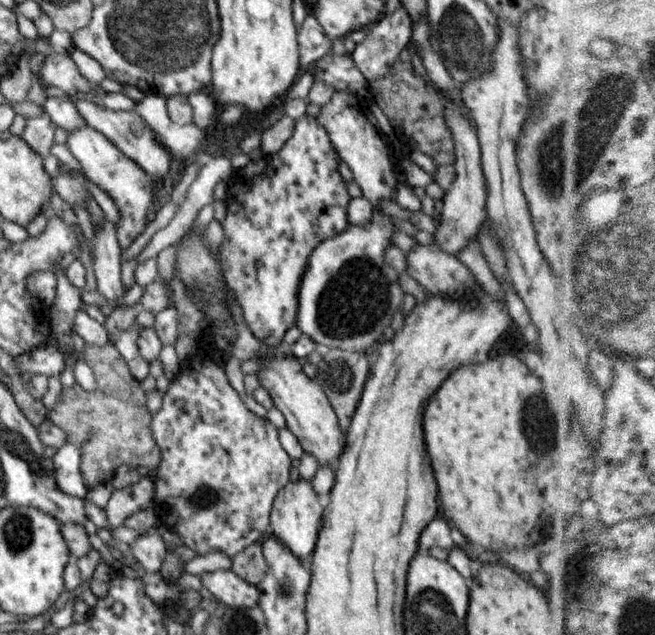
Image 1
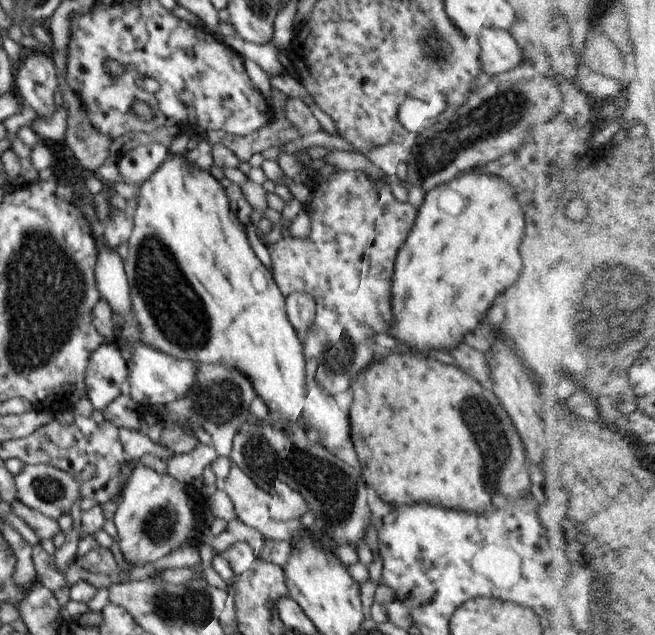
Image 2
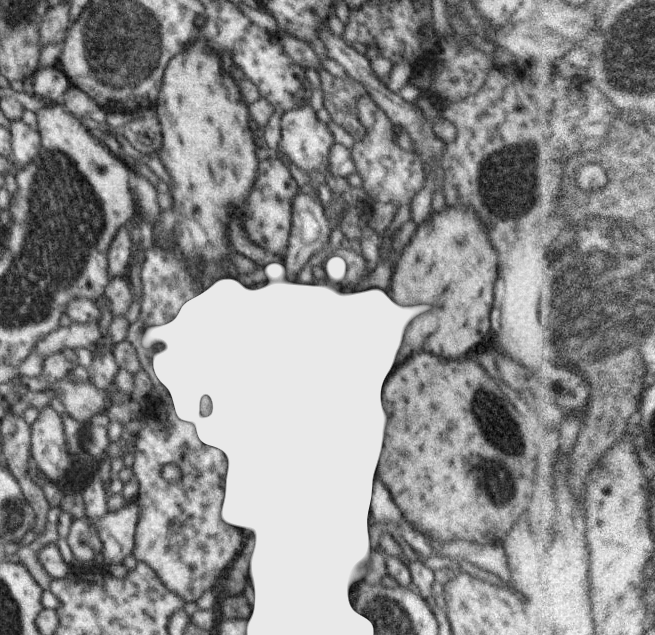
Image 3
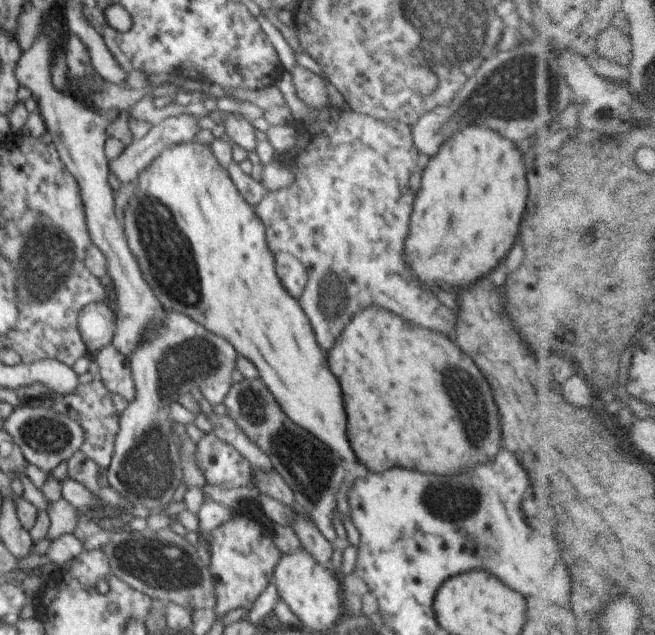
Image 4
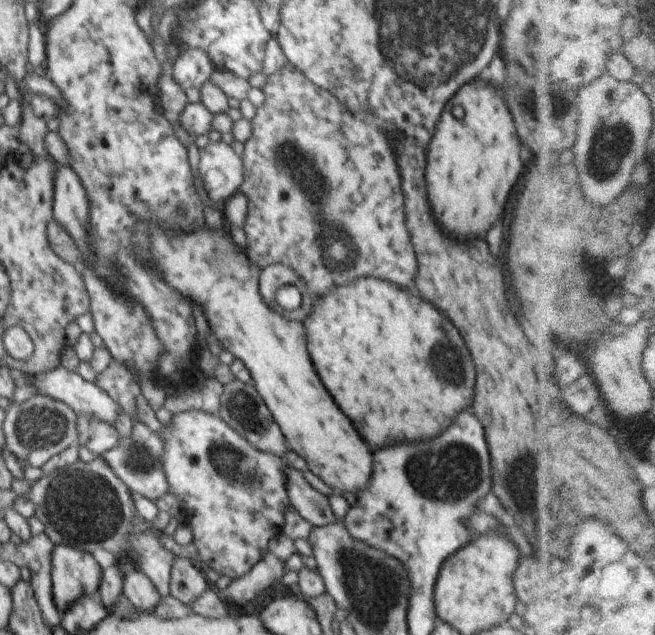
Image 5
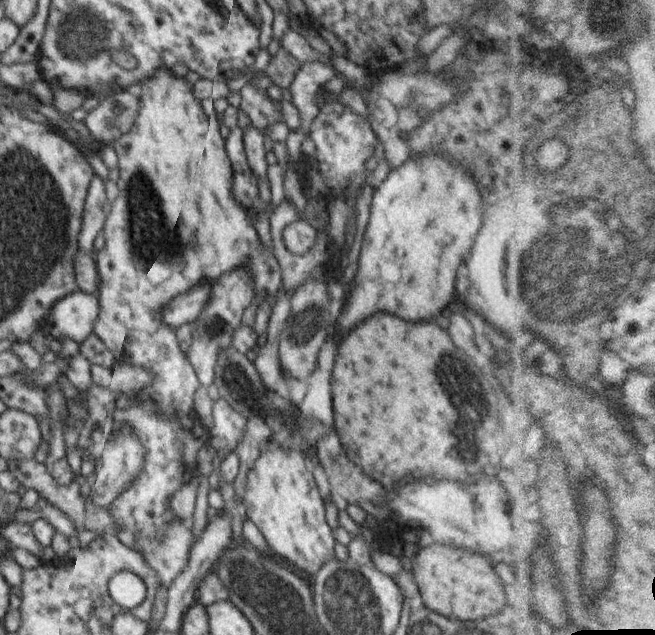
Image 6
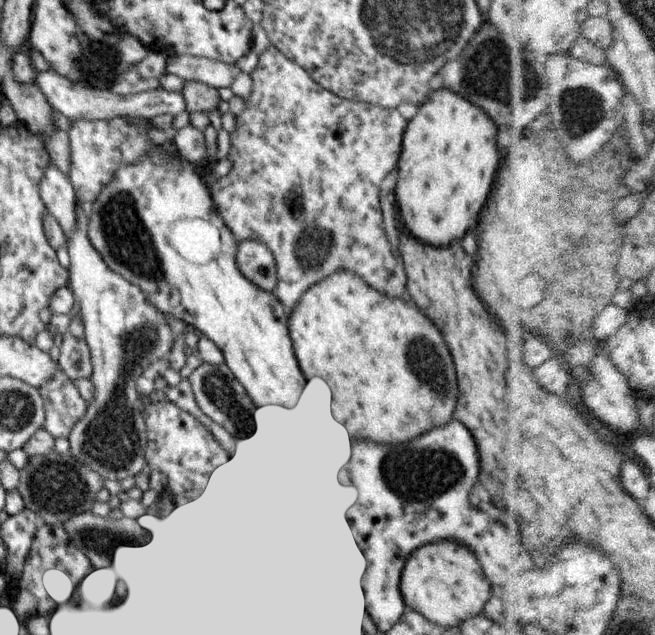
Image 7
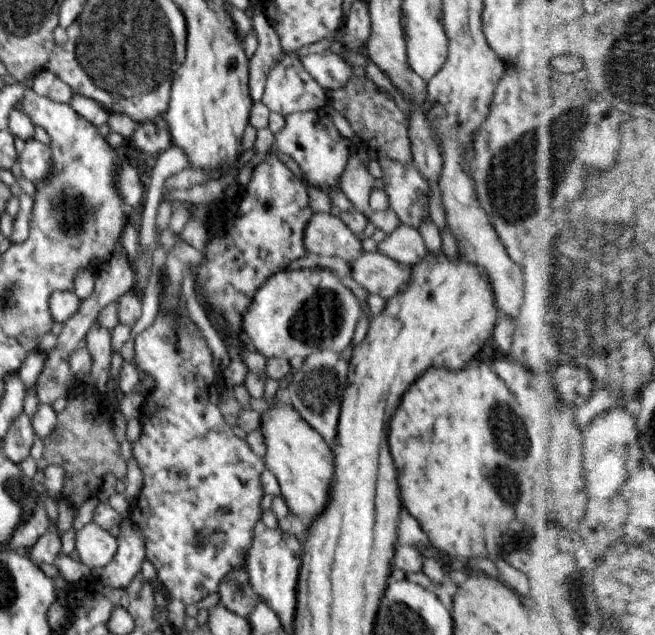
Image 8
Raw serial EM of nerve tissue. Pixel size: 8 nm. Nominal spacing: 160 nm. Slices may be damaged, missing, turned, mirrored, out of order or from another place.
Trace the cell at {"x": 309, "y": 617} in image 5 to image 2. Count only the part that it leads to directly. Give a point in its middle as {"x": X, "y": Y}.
{"x": 320, "y": 584}

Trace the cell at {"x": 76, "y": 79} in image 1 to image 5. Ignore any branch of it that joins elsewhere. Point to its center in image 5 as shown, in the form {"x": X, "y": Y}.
{"x": 47, "y": 295}

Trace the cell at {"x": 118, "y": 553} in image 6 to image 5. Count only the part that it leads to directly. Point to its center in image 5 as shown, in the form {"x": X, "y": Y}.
{"x": 75, "y": 574}

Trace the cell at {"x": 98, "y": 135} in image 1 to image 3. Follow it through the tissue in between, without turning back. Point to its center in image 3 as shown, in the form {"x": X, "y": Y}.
{"x": 26, "y": 142}

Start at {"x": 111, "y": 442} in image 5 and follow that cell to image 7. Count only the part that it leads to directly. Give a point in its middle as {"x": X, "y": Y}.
{"x": 64, "y": 406}

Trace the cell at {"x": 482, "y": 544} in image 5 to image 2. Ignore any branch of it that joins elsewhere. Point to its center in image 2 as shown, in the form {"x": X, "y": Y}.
{"x": 494, "y": 631}

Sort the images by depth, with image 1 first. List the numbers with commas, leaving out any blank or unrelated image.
1, 8, 3, 6, 2, 4, 7, 5

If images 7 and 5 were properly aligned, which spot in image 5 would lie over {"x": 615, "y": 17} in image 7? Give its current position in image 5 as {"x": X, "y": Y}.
{"x": 641, "y": 32}

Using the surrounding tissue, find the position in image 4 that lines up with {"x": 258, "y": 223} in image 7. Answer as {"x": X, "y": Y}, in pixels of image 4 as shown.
{"x": 286, "y": 242}

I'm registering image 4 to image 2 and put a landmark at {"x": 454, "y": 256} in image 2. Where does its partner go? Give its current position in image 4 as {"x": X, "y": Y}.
{"x": 452, "y": 235}

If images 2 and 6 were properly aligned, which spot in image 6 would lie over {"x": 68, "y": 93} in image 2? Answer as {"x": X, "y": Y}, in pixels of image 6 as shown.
{"x": 47, "y": 35}

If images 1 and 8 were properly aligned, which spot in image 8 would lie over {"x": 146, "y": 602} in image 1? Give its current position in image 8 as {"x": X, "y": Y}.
{"x": 132, "y": 629}

